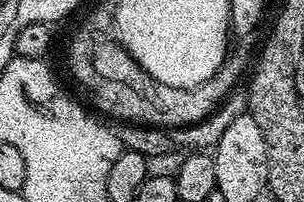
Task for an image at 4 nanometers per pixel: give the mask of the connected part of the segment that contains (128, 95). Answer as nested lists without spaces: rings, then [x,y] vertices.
[[[89,23],[86,27],[79,28],[69,43],[69,71],[97,98],[98,112],[106,111],[107,114],[114,115],[114,120],[117,121],[144,123],[145,126],[158,129],[176,129],[186,127],[187,124],[197,124],[209,116],[240,86],[239,81],[252,68],[263,42],[261,34],[260,30],[255,30],[238,36],[230,46],[223,65],[203,85],[166,85],[155,81],[144,70],[141,76],[145,79],[145,91],[137,91],[129,83],[125,83],[125,59],[129,56],[129,50],[121,46],[110,32],[109,36],[95,24]]]

